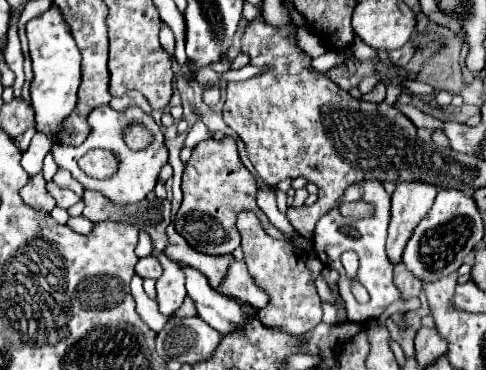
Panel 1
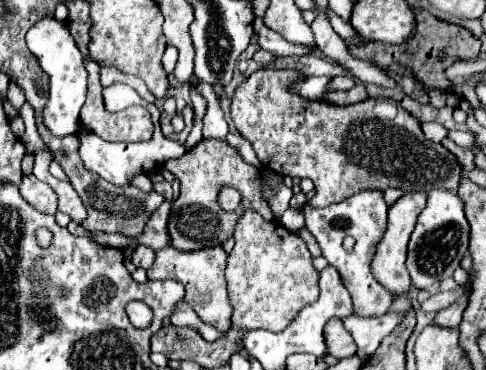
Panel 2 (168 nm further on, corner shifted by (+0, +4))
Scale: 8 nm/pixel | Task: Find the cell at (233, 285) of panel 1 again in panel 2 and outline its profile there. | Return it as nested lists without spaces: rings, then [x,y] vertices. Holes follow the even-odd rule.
[[[168,245],[156,251],[156,261],[146,273],[148,279],[174,279],[182,283],[186,287],[184,301],[198,313],[198,317],[204,323],[212,325],[214,329],[226,333],[231,326],[230,315],[232,315],[232,307],[226,291],[226,279],[224,279],[227,258],[228,254],[222,247],[208,247],[200,251],[176,251],[174,247]]]

